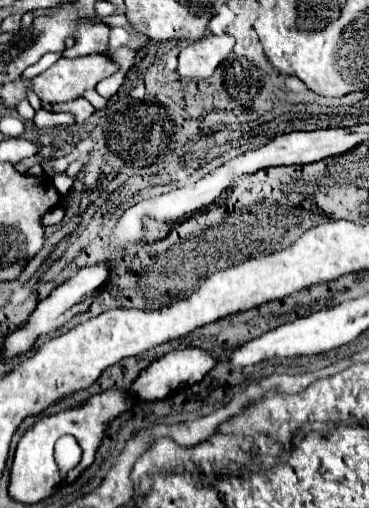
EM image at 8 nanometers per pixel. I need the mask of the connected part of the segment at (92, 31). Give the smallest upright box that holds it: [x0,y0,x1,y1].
[64,19,110,57]

